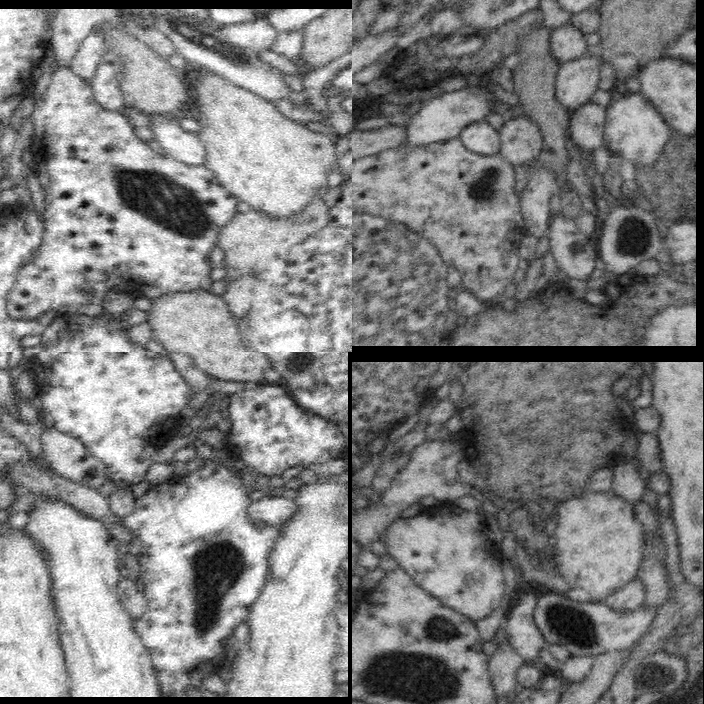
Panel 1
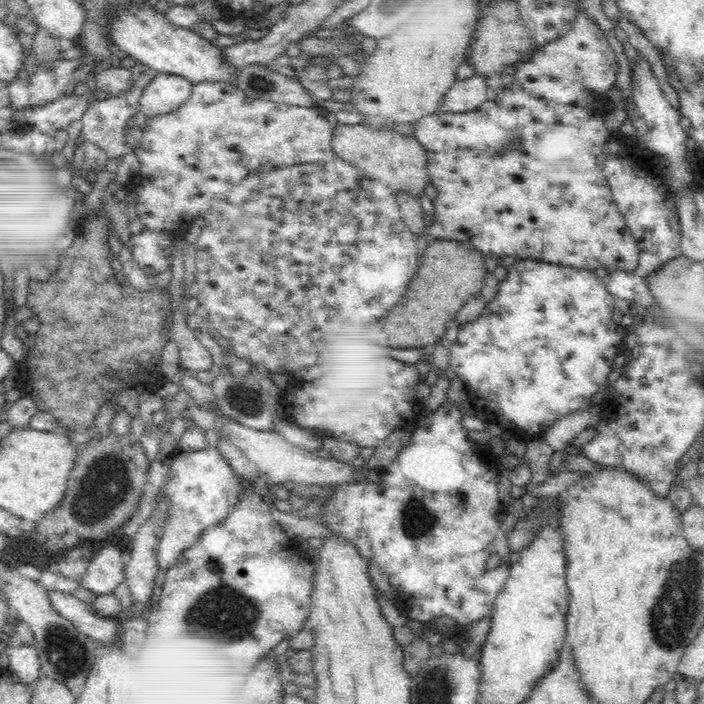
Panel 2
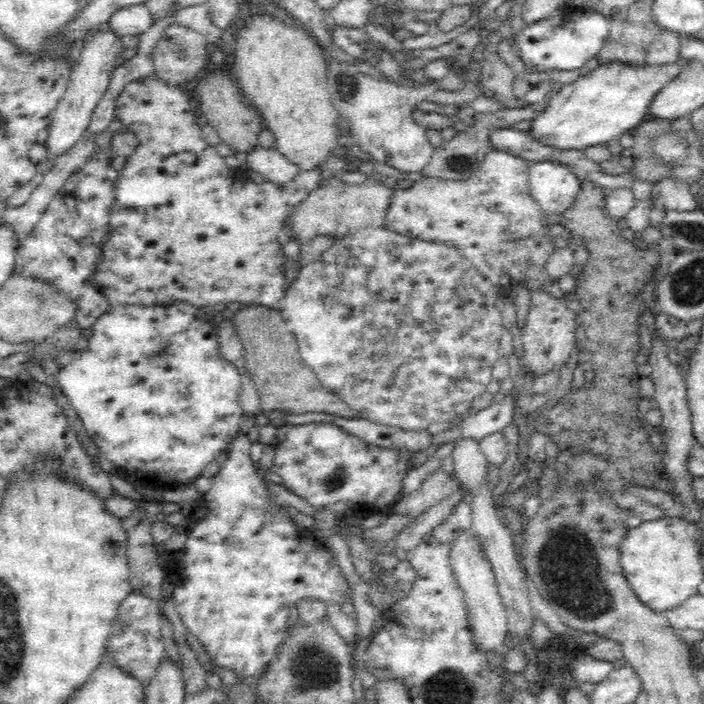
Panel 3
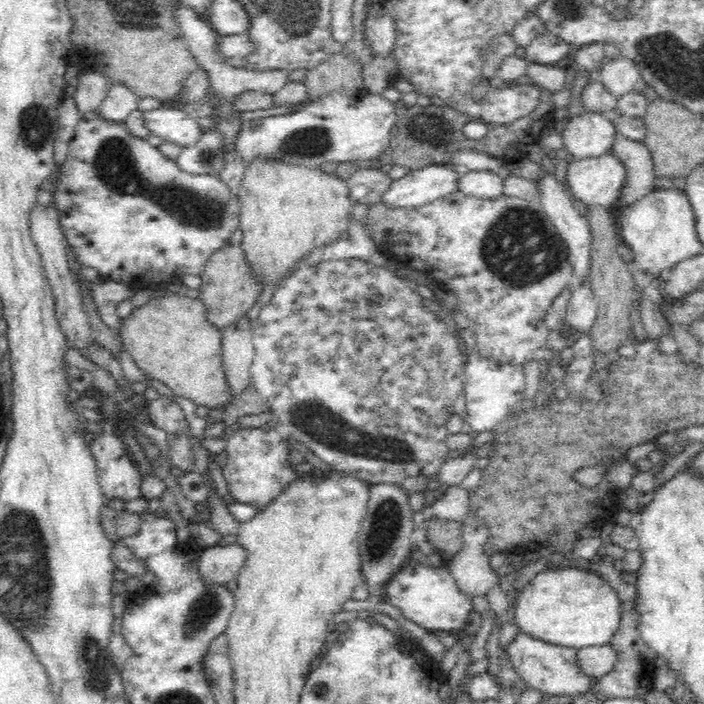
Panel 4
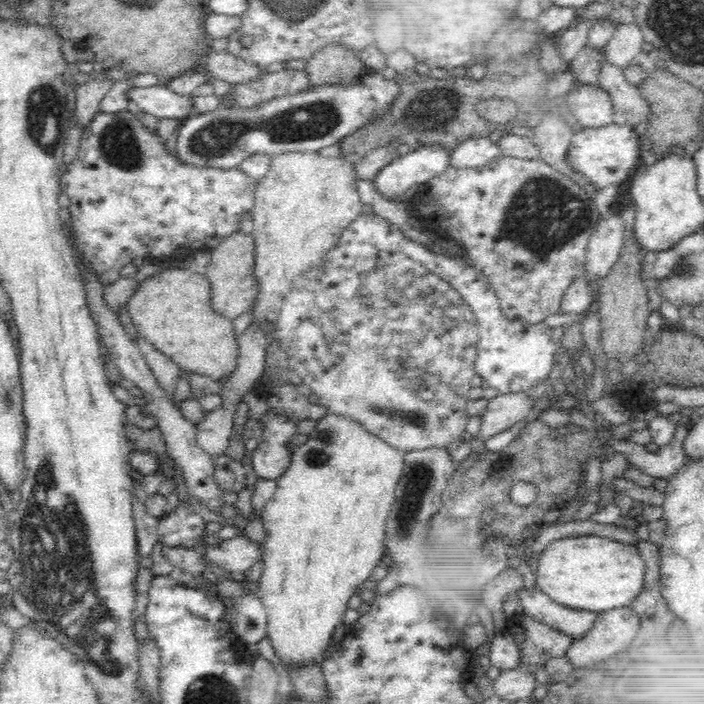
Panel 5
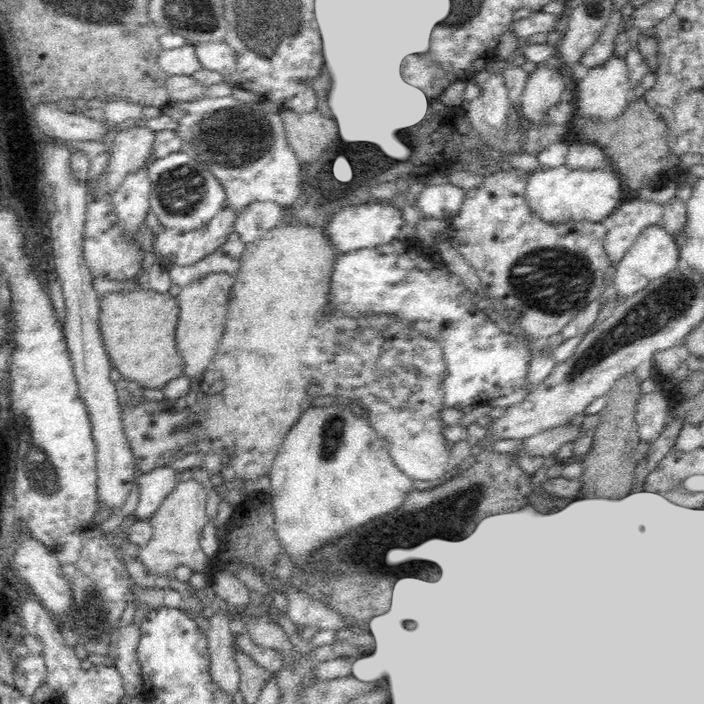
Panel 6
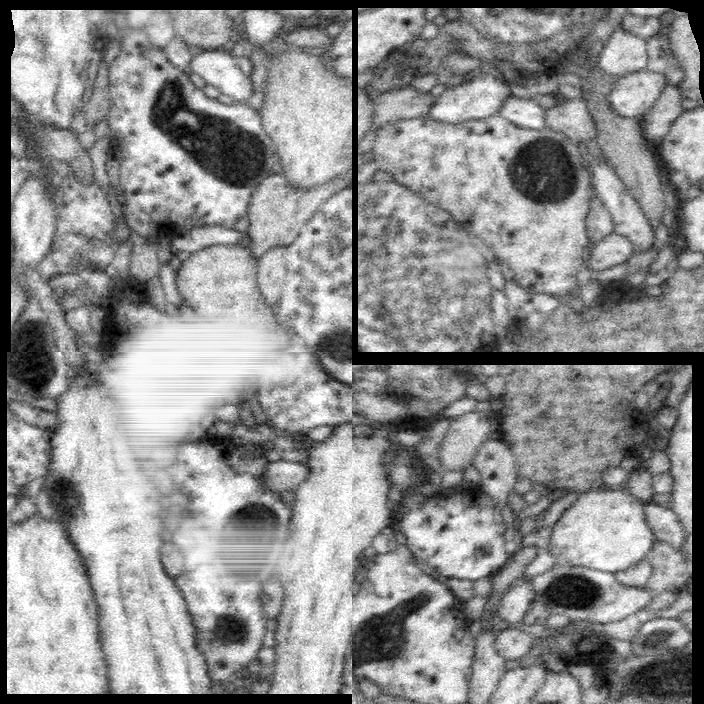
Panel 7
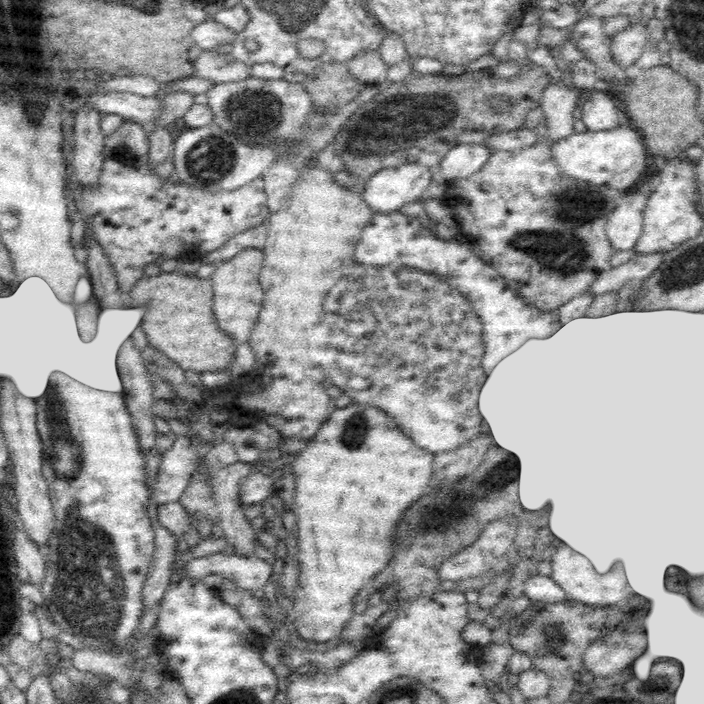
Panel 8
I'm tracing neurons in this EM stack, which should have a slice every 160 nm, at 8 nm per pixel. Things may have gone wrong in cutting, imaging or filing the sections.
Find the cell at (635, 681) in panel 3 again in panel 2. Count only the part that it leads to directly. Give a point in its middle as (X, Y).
(77, 612)

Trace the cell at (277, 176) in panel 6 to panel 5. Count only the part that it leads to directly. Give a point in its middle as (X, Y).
(251, 94)

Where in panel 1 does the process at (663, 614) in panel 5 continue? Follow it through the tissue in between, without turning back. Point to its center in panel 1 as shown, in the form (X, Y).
(654, 572)

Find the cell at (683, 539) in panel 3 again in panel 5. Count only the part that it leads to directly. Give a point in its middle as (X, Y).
(592, 573)

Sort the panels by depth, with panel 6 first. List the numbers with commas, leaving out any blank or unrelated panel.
6, 8, 5, 4, 7, 1, 2, 3

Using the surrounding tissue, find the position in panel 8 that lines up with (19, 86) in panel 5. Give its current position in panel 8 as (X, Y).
(27, 99)

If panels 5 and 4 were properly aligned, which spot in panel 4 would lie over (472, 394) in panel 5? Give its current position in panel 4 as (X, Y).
(449, 429)

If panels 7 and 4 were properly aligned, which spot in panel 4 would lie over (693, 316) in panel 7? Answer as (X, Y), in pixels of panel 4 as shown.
(651, 388)

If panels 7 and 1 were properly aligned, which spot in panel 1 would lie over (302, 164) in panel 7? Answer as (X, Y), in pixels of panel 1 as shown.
(261, 217)

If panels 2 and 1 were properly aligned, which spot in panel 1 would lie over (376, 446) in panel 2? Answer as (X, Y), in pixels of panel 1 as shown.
(268, 480)

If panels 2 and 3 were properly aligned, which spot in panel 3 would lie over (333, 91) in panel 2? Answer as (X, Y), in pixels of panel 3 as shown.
(382, 162)

